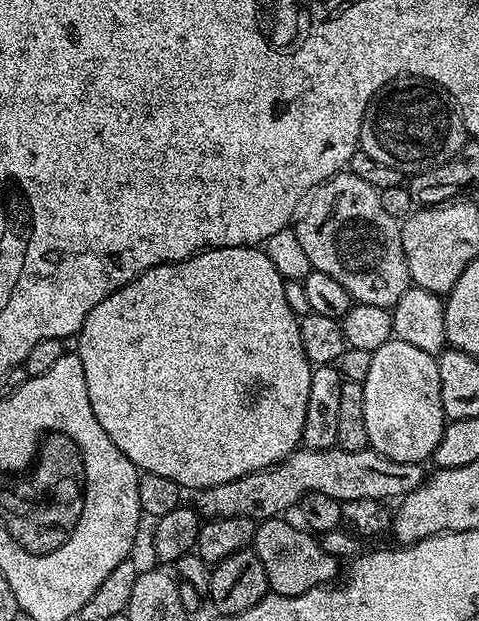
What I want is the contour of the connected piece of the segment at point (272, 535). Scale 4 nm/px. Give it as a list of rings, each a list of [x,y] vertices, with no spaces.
[[[286,517],[264,519],[254,528],[252,550],[267,574],[269,590],[275,595],[299,595],[308,593],[308,589],[333,584],[339,578],[339,560],[324,553],[319,540],[309,530],[288,520]]]

